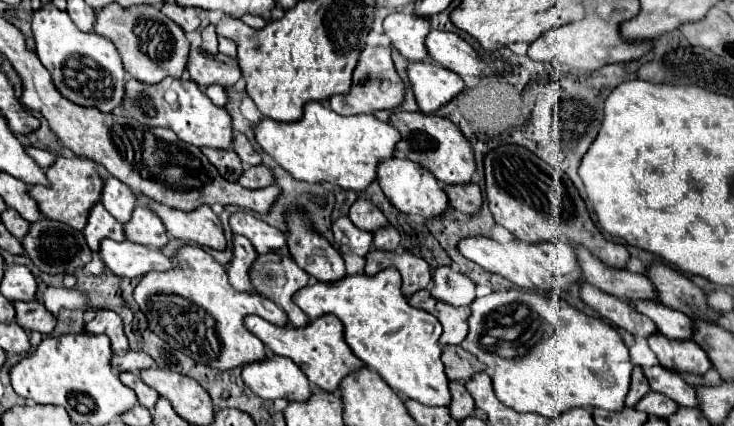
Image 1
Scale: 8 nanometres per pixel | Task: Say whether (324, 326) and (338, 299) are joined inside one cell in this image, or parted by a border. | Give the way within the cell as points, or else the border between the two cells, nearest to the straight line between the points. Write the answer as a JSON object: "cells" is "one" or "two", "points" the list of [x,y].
{"cells":"two","points":[[310,320],[318,319],[323,315],[334,315],[337,319],[340,319],[340,322],[344,325],[344,338],[347,345],[366,366]]}

